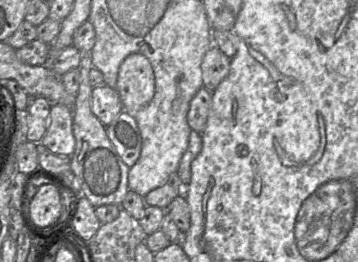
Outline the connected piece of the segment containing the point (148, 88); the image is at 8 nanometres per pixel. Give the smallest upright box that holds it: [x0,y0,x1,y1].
[116,53,155,113]

